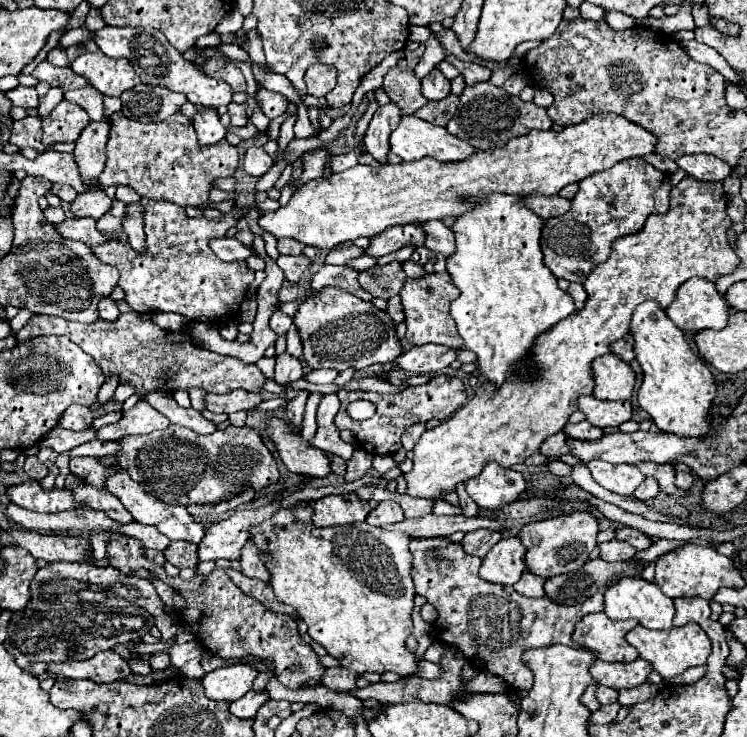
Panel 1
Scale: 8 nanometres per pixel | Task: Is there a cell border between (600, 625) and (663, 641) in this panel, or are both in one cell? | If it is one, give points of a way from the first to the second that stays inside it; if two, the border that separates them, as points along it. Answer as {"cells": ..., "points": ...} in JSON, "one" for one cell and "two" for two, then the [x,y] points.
{"cells":"two","points":[[639,625],[635,626],[630,632],[627,632],[626,635],[627,642],[637,649],[639,657]]}

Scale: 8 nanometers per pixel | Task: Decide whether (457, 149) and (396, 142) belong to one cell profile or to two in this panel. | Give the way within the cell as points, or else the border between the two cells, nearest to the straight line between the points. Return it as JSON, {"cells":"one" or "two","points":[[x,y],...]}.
{"cells":"one","points":[[447,147]]}

